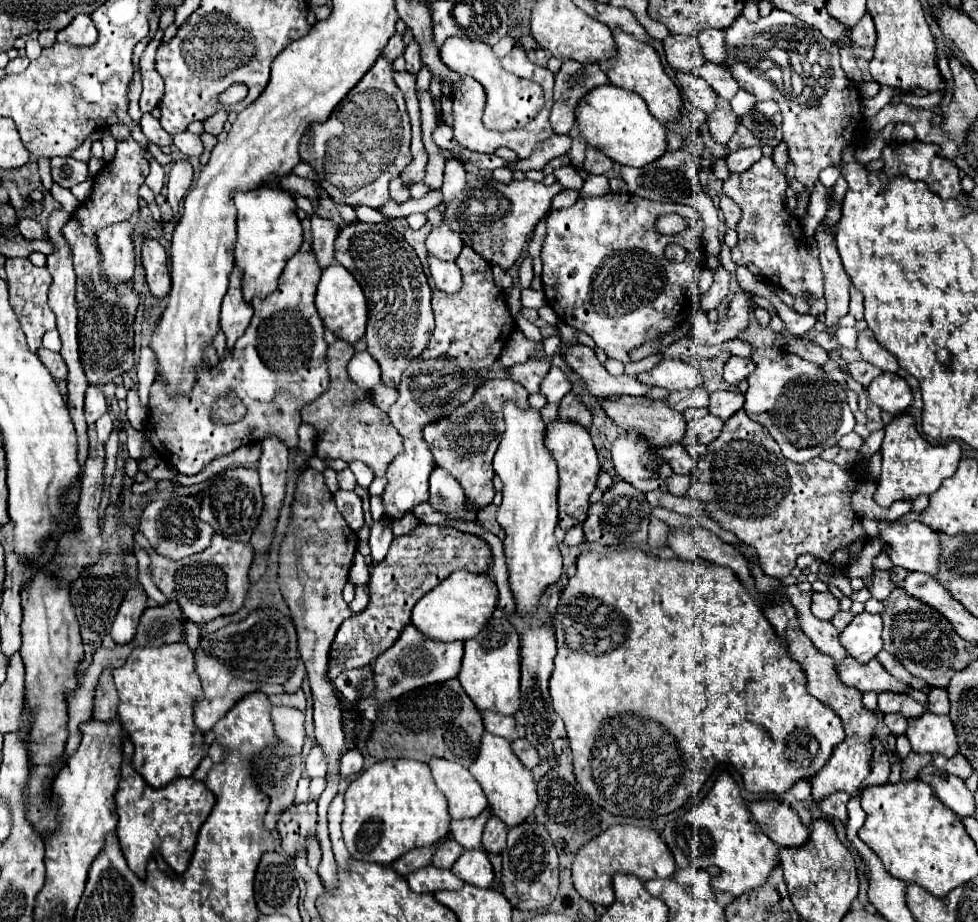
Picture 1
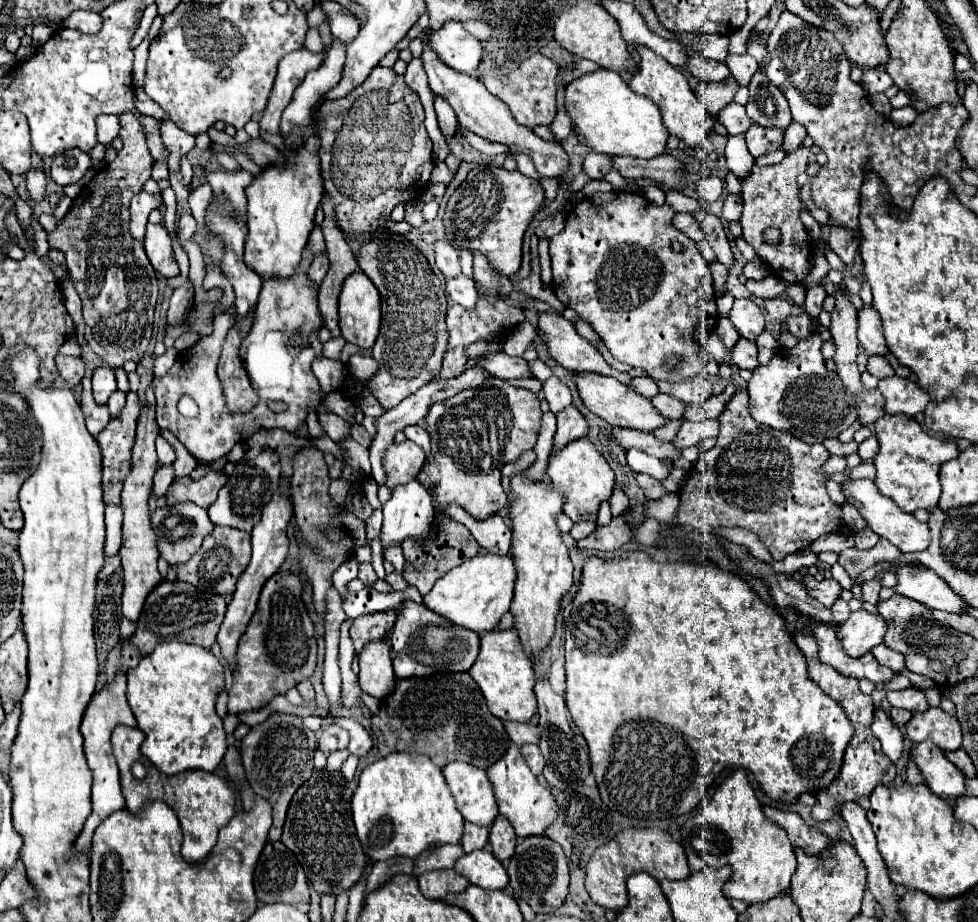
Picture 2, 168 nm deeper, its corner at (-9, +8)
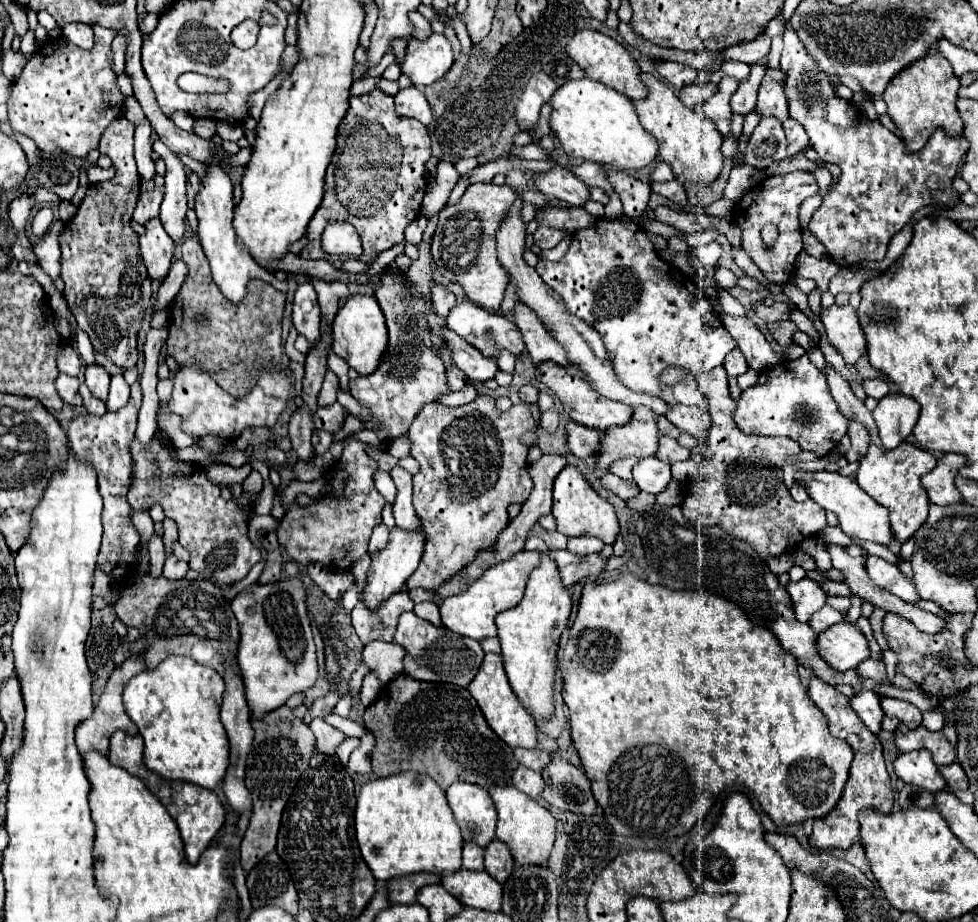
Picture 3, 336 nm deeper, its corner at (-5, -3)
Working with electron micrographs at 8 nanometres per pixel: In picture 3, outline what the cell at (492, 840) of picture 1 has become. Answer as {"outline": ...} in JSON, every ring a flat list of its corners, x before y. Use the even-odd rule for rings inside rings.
{"outline":[[493,840,487,848,485,848,485,870,497,880,497,882,505,882,513,870,513,858,511,858,511,852,509,848,499,842,499,840]]}

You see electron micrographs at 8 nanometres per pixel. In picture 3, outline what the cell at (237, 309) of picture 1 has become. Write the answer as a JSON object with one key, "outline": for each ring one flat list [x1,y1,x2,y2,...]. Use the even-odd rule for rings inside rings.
{"outline":[[213,164,213,168,205,170,205,176,201,178,201,184,199,184,199,192,195,196,195,212,199,218,201,246,211,264,213,280,229,300,239,302,245,296,245,288,251,278,262,279,277,290,288,293,287,281,277,280,272,273,259,266,249,256,249,252,245,252,245,248,241,248,241,240,237,240,237,234,233,228,233,186,227,172,221,168,221,164]]}

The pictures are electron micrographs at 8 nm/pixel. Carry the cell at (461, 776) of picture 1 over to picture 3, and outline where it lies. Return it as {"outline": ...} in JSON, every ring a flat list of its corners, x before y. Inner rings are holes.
{"outline":[[455,782,447,790,447,800,465,842,485,848,491,840,495,840,497,812,485,788,467,782]]}

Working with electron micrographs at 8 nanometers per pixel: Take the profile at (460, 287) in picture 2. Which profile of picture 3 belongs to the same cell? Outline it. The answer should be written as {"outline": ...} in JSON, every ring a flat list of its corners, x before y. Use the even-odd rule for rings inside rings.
{"outline":[[467,300,461,302,461,304,457,304,451,310,451,314,447,318,447,328,451,328,453,332,457,332,461,338,465,338,465,342,469,342,485,358,491,358,491,360,497,360,497,356,499,356,501,350,509,350,513,356,517,356,525,348,525,344,521,340,521,332,517,330,517,326,511,320,507,320,503,316,497,316,497,314,487,314,487,310,477,308,475,304,471,304]]}

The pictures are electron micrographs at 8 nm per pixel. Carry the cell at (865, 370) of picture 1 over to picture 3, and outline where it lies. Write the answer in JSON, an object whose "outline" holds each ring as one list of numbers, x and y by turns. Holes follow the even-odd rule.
{"outline":[[873,378,873,380,863,380,863,390,867,392,867,396,881,400,889,392,889,386,881,378]]}

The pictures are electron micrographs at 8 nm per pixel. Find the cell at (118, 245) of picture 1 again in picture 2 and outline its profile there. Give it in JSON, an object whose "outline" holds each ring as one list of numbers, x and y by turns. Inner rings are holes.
{"outline":[[143,191,143,201,131,201,131,223,129,231,137,241,143,241,145,237,145,225,149,219,149,213,161,205,161,197,149,195]]}

